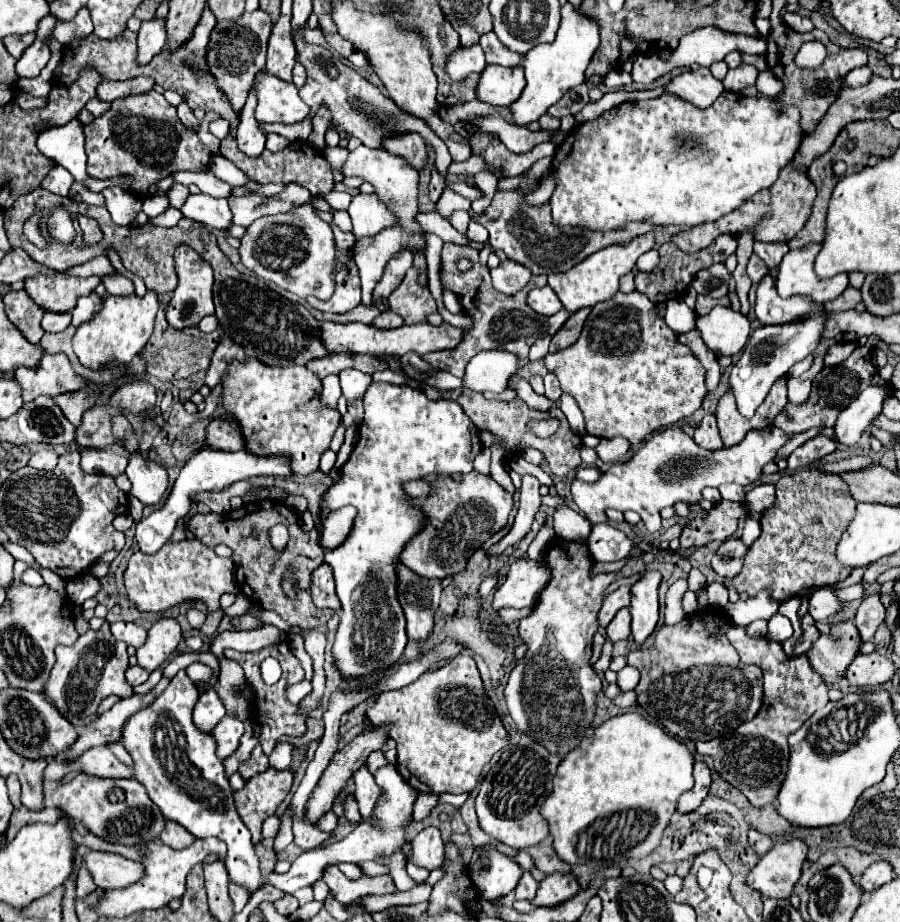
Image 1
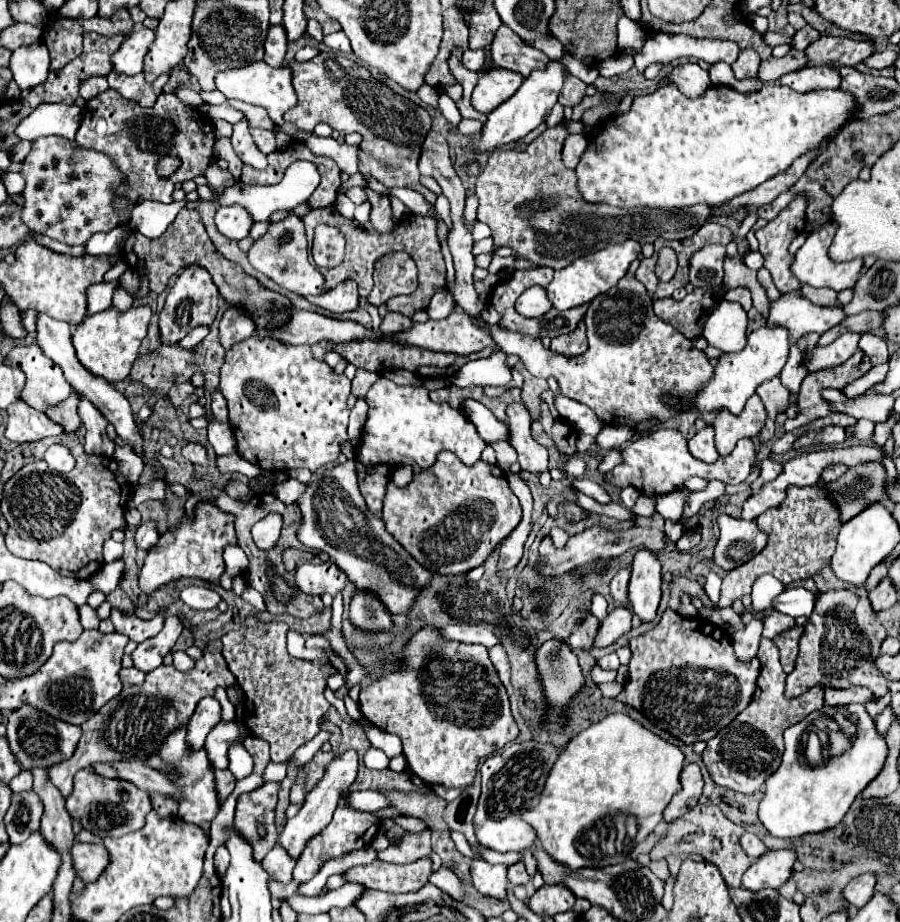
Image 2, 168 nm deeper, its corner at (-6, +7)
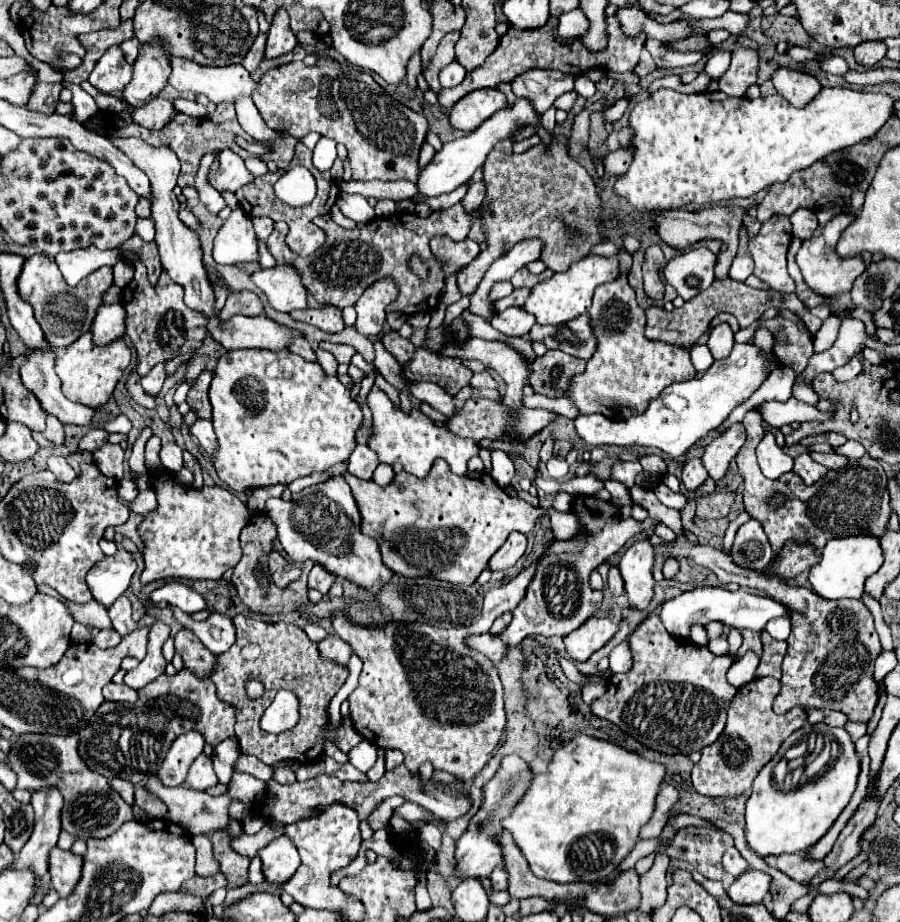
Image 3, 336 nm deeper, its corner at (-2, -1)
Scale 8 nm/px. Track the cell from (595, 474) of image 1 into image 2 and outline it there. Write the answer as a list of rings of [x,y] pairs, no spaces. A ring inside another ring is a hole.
[[[610,450],[610,452],[602,458],[602,462],[600,462],[600,466],[598,466],[598,472],[606,474],[606,472],[610,472],[616,464],[620,464],[620,450]]]

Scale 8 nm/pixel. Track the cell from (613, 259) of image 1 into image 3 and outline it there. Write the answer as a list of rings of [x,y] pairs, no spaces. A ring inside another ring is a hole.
[[[586,256],[570,266],[568,272],[554,274],[550,280],[536,284],[530,290],[530,296],[522,304],[522,310],[532,314],[538,324],[564,324],[570,322],[590,310],[594,288],[606,282],[612,282],[618,276],[618,258],[600,258],[600,256]]]

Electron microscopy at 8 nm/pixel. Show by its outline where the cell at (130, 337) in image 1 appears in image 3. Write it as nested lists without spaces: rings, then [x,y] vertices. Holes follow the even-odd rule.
[[[86,332],[74,344],[70,344],[66,350],[60,352],[60,358],[56,360],[54,370],[58,378],[62,380],[62,392],[68,400],[80,402],[92,410],[98,410],[112,396],[114,386],[122,378],[128,364],[130,364],[130,348],[124,338],[108,346],[94,346],[90,332]]]

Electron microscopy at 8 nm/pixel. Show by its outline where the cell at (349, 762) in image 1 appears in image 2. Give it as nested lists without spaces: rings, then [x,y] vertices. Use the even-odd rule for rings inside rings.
[[[346,750],[346,752],[342,752],[338,758],[334,758],[334,760],[326,766],[324,776],[322,776],[322,778],[318,780],[318,784],[306,794],[306,800],[304,800],[300,812],[298,812],[294,818],[290,818],[290,820],[286,822],[284,832],[278,836],[278,844],[280,844],[282,848],[286,848],[292,858],[298,858],[298,856],[302,854],[306,842],[308,842],[312,836],[316,836],[318,832],[322,832],[322,830],[330,824],[334,810],[338,808],[342,796],[344,796],[346,792],[350,792],[350,786],[352,786],[352,782],[356,780],[356,776],[358,776],[358,752],[356,752],[356,750]]]

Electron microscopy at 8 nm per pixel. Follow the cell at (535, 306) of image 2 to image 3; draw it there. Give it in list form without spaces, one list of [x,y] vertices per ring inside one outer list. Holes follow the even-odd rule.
[[[508,308],[504,312],[496,312],[490,318],[490,324],[504,336],[508,338],[516,338],[516,336],[524,336],[530,332],[530,328],[536,324],[534,318],[530,318],[530,314],[526,314],[522,308]]]

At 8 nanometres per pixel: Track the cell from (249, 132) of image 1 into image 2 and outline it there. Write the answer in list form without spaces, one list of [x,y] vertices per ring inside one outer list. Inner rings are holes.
[[[240,120],[236,126],[234,126],[234,134],[232,134],[232,146],[234,146],[234,152],[240,156],[240,160],[244,164],[250,164],[258,170],[266,168],[268,162],[266,162],[266,156],[258,150],[252,134],[250,134],[250,124],[248,120]]]

